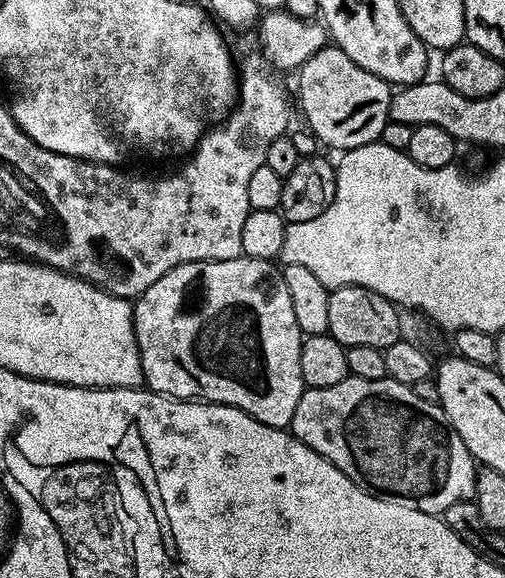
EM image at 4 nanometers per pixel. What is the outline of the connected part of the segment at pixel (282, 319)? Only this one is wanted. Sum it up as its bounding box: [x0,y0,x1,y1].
[133,255,304,429]

